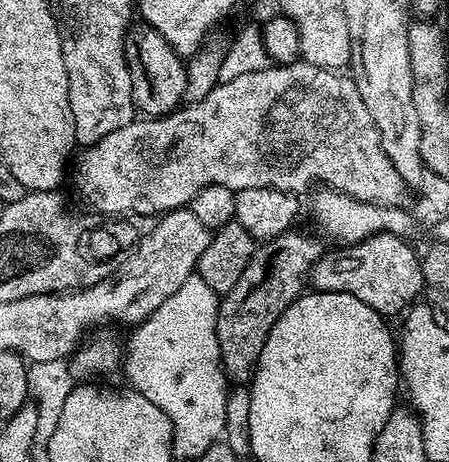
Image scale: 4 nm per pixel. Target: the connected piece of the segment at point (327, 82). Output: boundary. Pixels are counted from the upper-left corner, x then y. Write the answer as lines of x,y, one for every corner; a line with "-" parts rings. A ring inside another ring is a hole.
298,60
289,65
271,64
265,70
259,72
247,72
247,76
239,76
235,80
218,82
217,86
203,100
198,102
190,101
166,114
163,118
146,117
145,122
134,120
111,132
99,140
95,146
90,146
84,151
81,158
81,167
77,170
77,186
81,189
81,194
90,202
92,209
101,216
129,216
133,214
153,214
160,216
170,210
180,210
188,207
194,196
203,192
203,188
208,186
226,186
234,192
246,190
247,188
267,188
268,190
287,190
290,192
302,192
308,186
313,186
316,182
322,187
330,190
337,190
345,193
349,197
358,198
359,201
373,202
375,205
397,208
402,205
401,190
403,183
399,172
387,160
387,152
383,152
381,134
375,128
375,120
371,120
371,114
367,112
367,106
363,104
363,96
359,96
359,88
352,77
349,78
345,72
319,68
315,64

